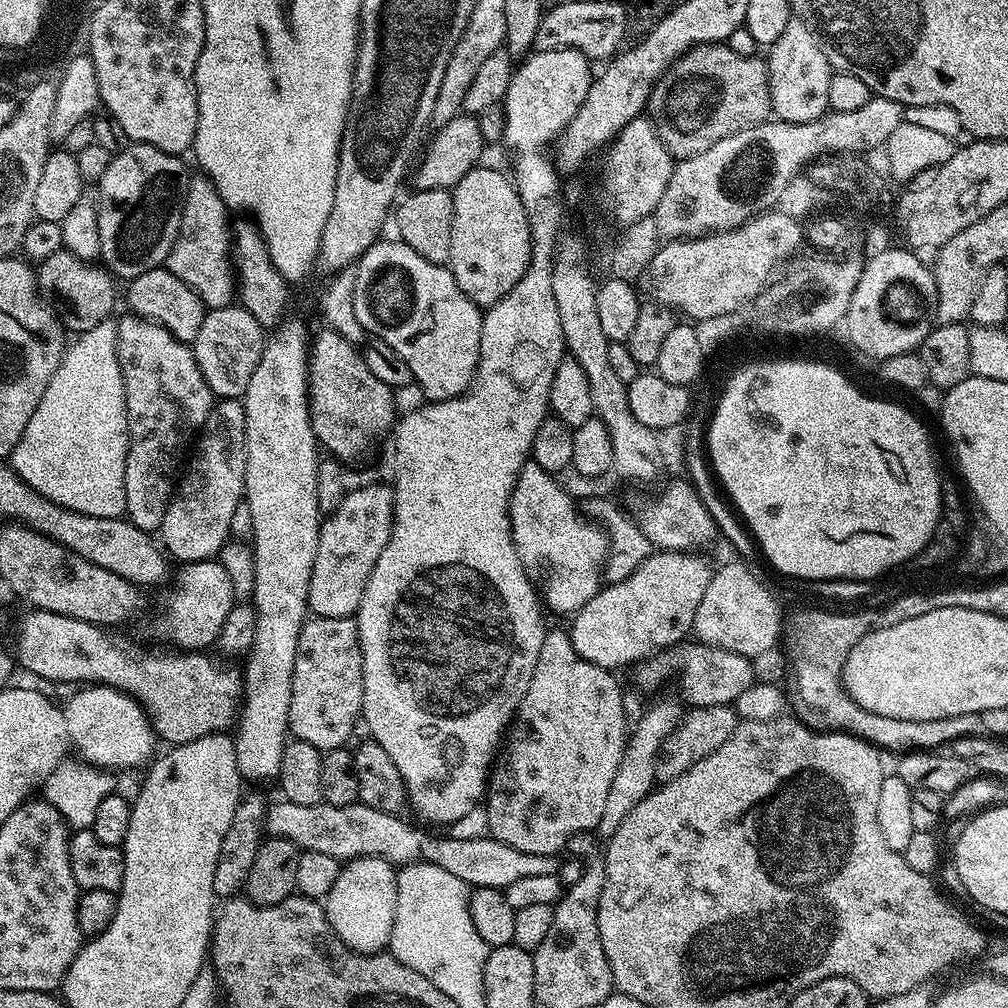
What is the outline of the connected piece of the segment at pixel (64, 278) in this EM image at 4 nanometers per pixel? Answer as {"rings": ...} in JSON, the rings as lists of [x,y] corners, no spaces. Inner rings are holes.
{"rings":[[[65,247],[60,248],[58,254],[50,254],[50,258],[39,261],[38,264],[39,291],[57,296],[68,307],[68,313],[63,313],[62,320],[71,331],[73,328],[73,333],[76,334],[98,326],[98,322],[113,315],[112,307],[116,304],[115,283],[117,284],[117,281],[107,268],[78,258]]]}

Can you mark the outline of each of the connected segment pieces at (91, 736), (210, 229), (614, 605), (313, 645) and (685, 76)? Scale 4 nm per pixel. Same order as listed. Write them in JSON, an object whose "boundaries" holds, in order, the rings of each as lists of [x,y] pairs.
{"boundaries":[[[[84,686],[76,690],[68,704],[72,708],[88,708],[87,763],[105,770],[117,770],[147,765],[153,759],[158,737],[147,712],[127,692],[107,686]]],[[[196,174],[189,179],[188,189],[184,195],[184,205],[182,206],[182,222],[180,223],[180,235],[177,236],[174,246],[170,250],[166,261],[166,267],[170,274],[182,278],[186,286],[190,286],[202,298],[205,309],[226,307],[234,300],[234,269],[232,267],[232,224],[230,219],[230,209],[222,202],[216,187],[208,181],[208,177],[203,174]]],[[[656,550],[641,562],[638,570],[630,574],[630,578],[601,587],[600,592],[594,594],[594,598],[590,598],[590,602],[586,602],[586,606],[579,608],[571,617],[570,635],[574,650],[578,650],[578,654],[586,658],[586,662],[617,670],[616,668],[627,669],[629,666],[635,666],[647,656],[653,656],[655,652],[662,652],[681,643],[687,637],[684,635],[692,632],[694,614],[698,614],[698,602],[702,602],[702,594],[706,594],[706,586],[713,573],[713,569],[708,568],[707,562],[700,556],[703,555],[696,552]]],[[[312,616],[311,618],[304,621],[304,625],[302,626],[302,630],[298,634],[298,650],[296,651],[296,657],[294,658],[294,678],[292,679],[292,701],[290,702],[290,714],[288,715],[288,730],[289,733],[295,739],[301,740],[302,742],[310,742],[310,746],[314,746],[315,748],[320,749],[321,753],[329,752],[330,750],[334,750],[335,748],[345,747],[349,742],[348,739],[352,736],[352,731],[355,730],[356,724],[358,728],[358,721],[361,719],[363,713],[363,690],[364,690],[364,682],[362,680],[362,650],[360,649],[360,639],[358,638],[358,630],[356,629],[356,621],[355,619],[343,616],[342,618],[322,618],[321,616]]],[[[724,42],[699,44],[697,48],[690,48],[683,52],[665,70],[658,83],[652,85],[646,115],[656,127],[658,138],[672,157],[683,158],[702,154],[702,150],[710,150],[714,142],[730,134],[738,134],[738,130],[746,130],[750,126],[763,124],[773,115],[768,65],[759,55],[743,56],[734,53]]]]}

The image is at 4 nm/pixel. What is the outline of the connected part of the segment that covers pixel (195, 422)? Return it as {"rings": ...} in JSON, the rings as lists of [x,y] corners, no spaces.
{"rings":[[[125,314],[121,320],[117,319],[115,326],[118,338],[118,362],[122,366],[128,415],[128,453],[124,479],[126,519],[134,526],[138,526],[138,530],[156,534],[162,526],[162,518],[166,518],[166,510],[172,500],[178,477],[181,475],[182,465],[189,455],[190,445],[210,414],[214,395],[198,368],[193,349],[185,341],[174,338],[170,330],[131,314]]]}

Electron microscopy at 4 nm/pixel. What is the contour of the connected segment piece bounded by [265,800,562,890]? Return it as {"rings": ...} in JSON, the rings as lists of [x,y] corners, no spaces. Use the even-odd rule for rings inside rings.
{"rings":[[[278,800],[278,803],[271,803],[265,816],[265,831],[275,839],[292,841],[303,851],[320,854],[328,854],[330,857],[341,862],[347,862],[362,856],[382,857],[390,861],[394,866],[425,862],[427,864],[441,866],[442,870],[449,871],[457,878],[466,882],[472,888],[505,889],[513,882],[529,875],[558,874],[561,866],[561,859],[555,855],[526,854],[525,851],[515,850],[512,846],[506,846],[501,840],[491,836],[483,836],[474,839],[454,839],[451,836],[440,838],[432,836],[426,831],[416,828],[404,822],[399,815],[376,810],[373,807],[362,803],[351,804],[350,806],[330,806],[329,803],[321,800],[312,803],[310,806],[303,806],[297,803],[290,803],[285,800]]]}

